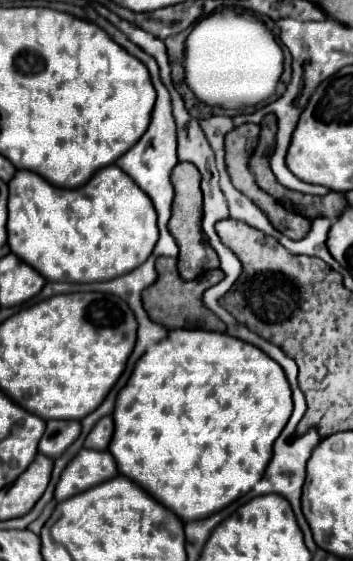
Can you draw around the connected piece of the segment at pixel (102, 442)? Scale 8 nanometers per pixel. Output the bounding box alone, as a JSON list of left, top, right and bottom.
[84,416,114,450]

